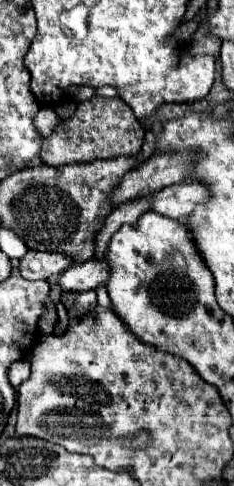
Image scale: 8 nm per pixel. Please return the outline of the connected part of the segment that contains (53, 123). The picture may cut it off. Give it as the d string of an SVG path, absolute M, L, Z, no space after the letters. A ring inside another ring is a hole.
M41 107L37 117L35 117L35 127L41 131L43 137L47 137L59 123L59 117L55 115L53 107Z

